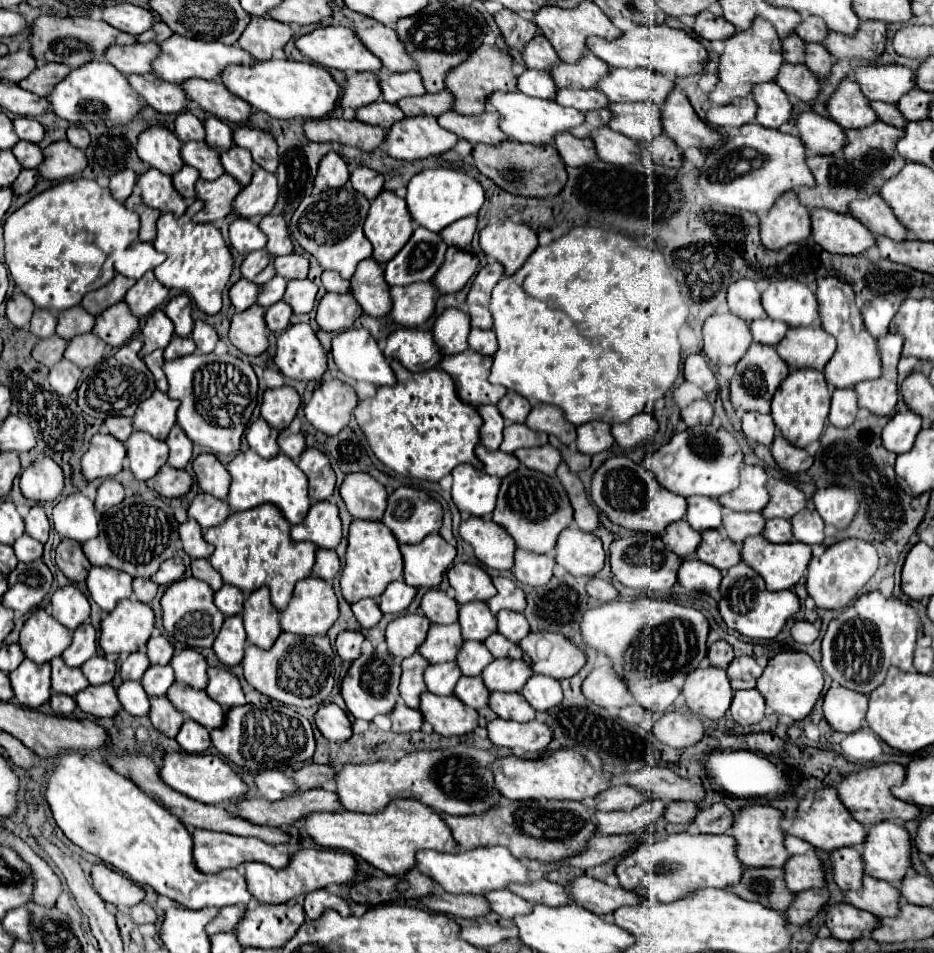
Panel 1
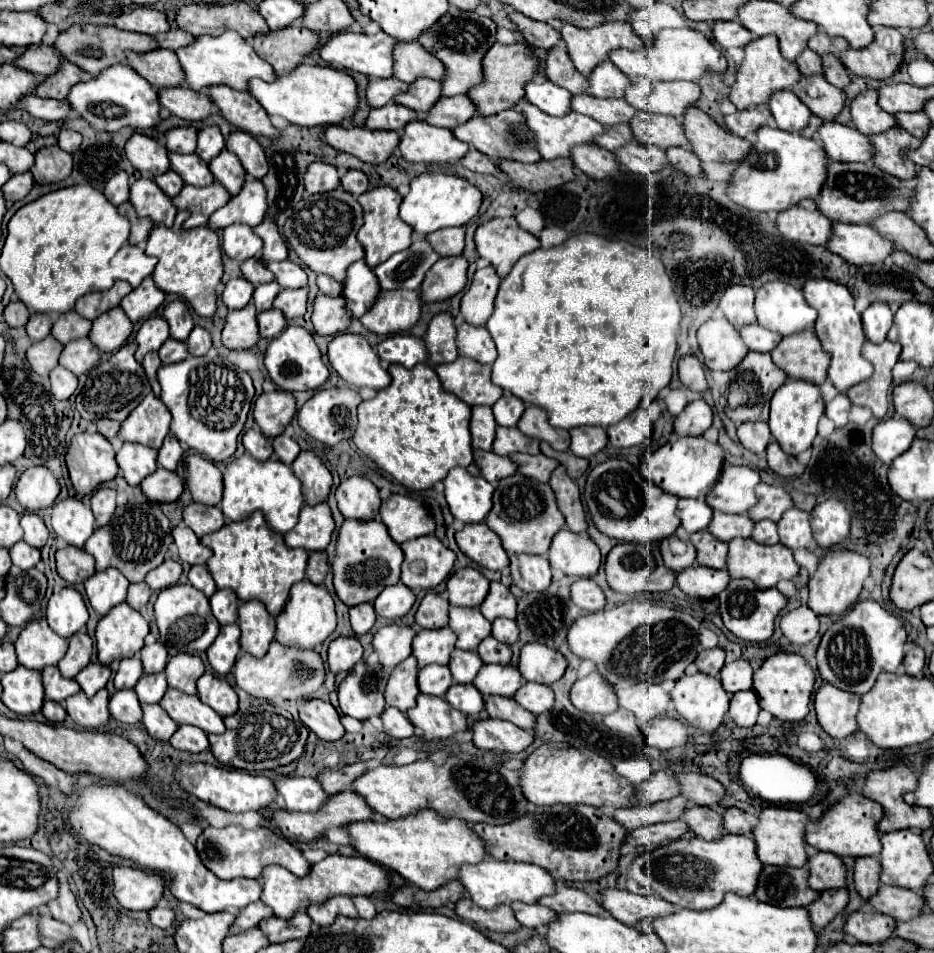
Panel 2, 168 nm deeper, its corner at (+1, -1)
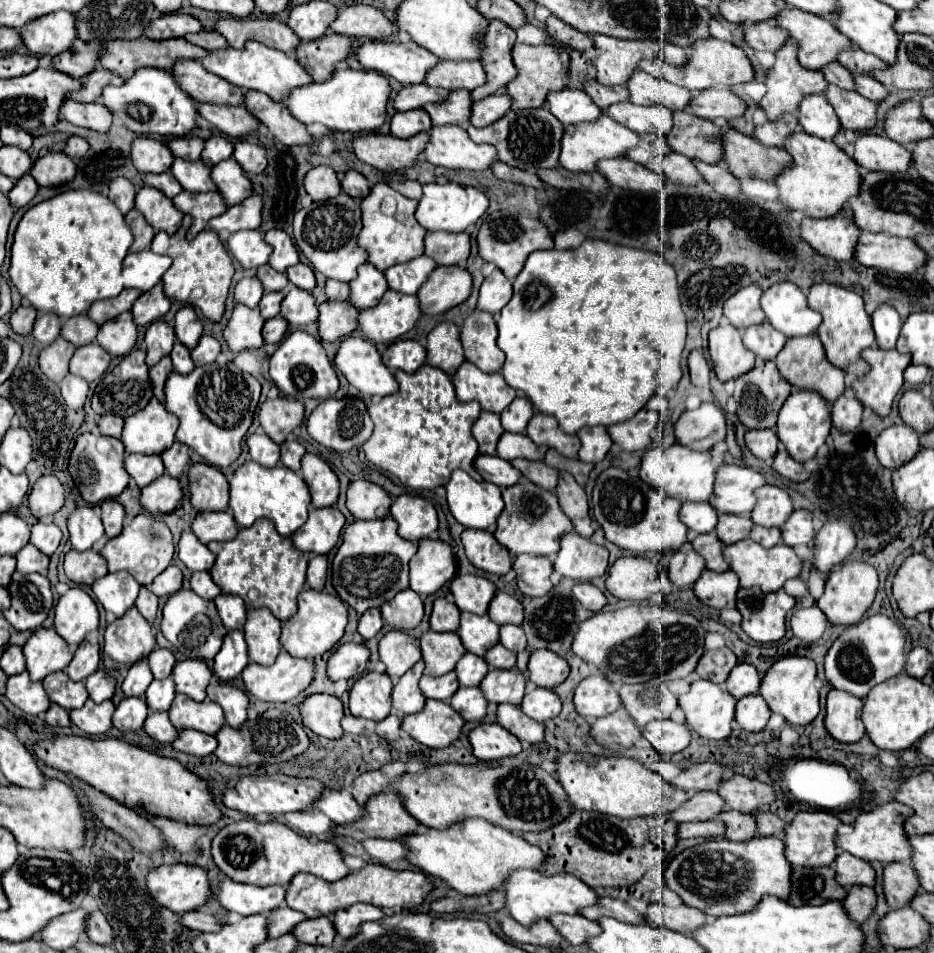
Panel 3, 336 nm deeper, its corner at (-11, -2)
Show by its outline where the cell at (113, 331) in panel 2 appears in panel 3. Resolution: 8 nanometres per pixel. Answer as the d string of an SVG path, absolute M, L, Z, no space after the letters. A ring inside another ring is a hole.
M122 313L120 317L104 323L98 331L96 341L102 349L106 349L112 357L124 357L136 345L138 329L132 313Z

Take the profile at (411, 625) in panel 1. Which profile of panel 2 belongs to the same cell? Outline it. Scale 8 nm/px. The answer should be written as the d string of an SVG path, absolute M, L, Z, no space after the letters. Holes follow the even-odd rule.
M388 624L374 634L372 646L384 668L394 668L412 654L412 638L416 632L404 624Z

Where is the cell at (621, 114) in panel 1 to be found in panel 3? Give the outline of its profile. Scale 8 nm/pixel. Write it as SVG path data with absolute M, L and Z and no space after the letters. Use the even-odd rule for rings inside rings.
M676 111L674 127L666 135L672 151L682 153L690 159L700 159L706 163L718 163L722 159L720 127L688 111Z

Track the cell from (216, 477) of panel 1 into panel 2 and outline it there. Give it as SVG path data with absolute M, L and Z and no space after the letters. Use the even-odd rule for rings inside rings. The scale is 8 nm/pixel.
M200 454L186 456L186 484L192 500L204 506L218 506L222 500L222 474L220 470Z

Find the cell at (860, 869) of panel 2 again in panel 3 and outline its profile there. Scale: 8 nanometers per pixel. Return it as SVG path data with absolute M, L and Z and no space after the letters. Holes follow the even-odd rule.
M886 863L882 873L884 897L892 909L900 909L908 905L910 897L918 891L916 873L908 863Z

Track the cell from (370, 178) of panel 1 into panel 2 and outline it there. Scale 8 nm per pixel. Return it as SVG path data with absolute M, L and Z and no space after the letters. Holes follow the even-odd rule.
M348 170L340 178L340 184L344 186L346 192L352 192L352 196L360 196L360 194L364 194L368 190L368 178L360 170Z

